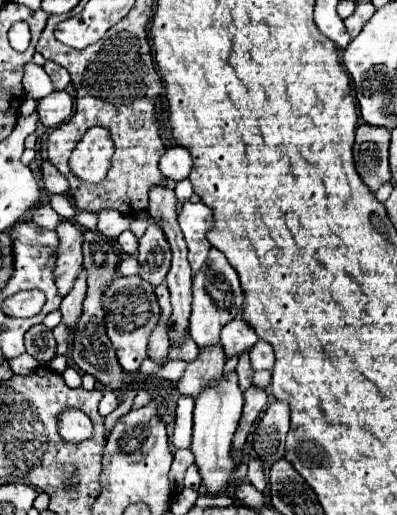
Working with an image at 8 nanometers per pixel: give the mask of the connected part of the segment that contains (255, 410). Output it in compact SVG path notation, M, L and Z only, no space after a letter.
M251 386L249 390L245 390L243 396L245 396L245 406L243 406L243 416L239 420L239 428L237 428L235 438L233 438L233 448L241 448L245 444L245 438L247 438L253 422L257 420L263 406L267 404L267 392L265 390L257 390Z

